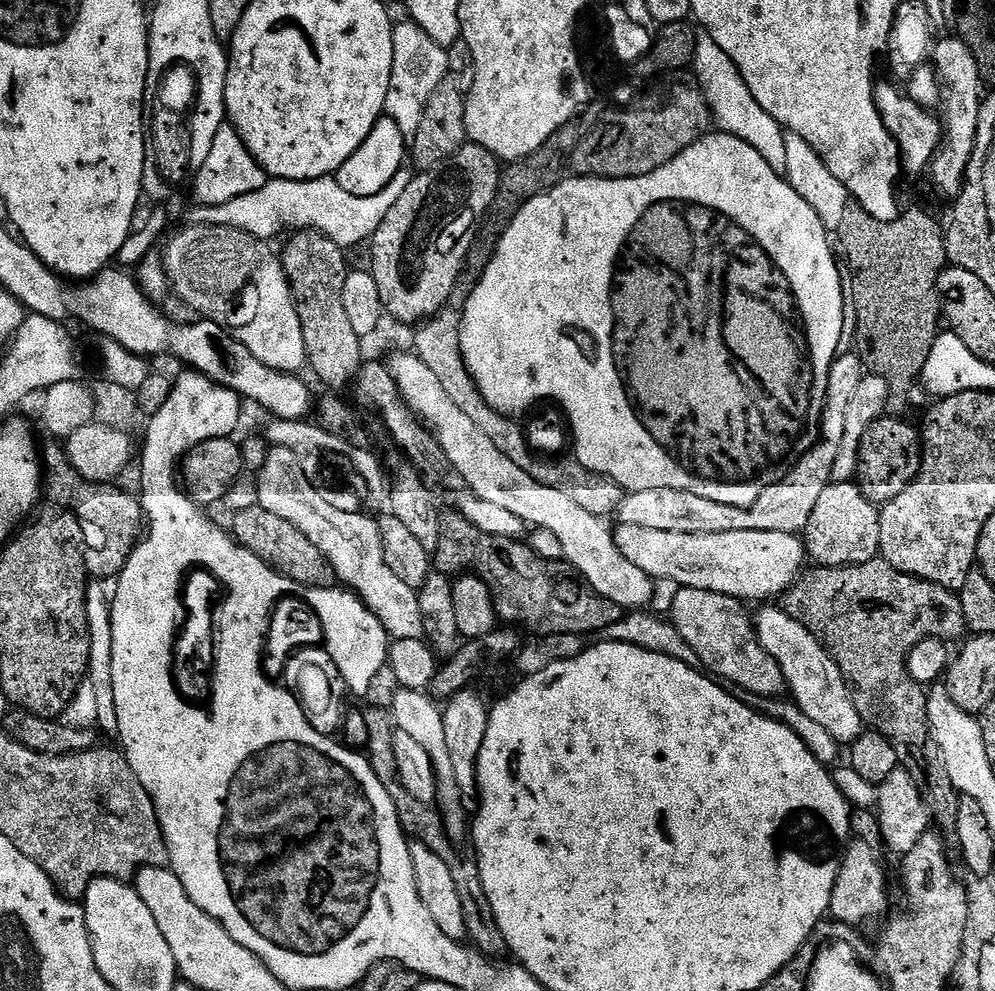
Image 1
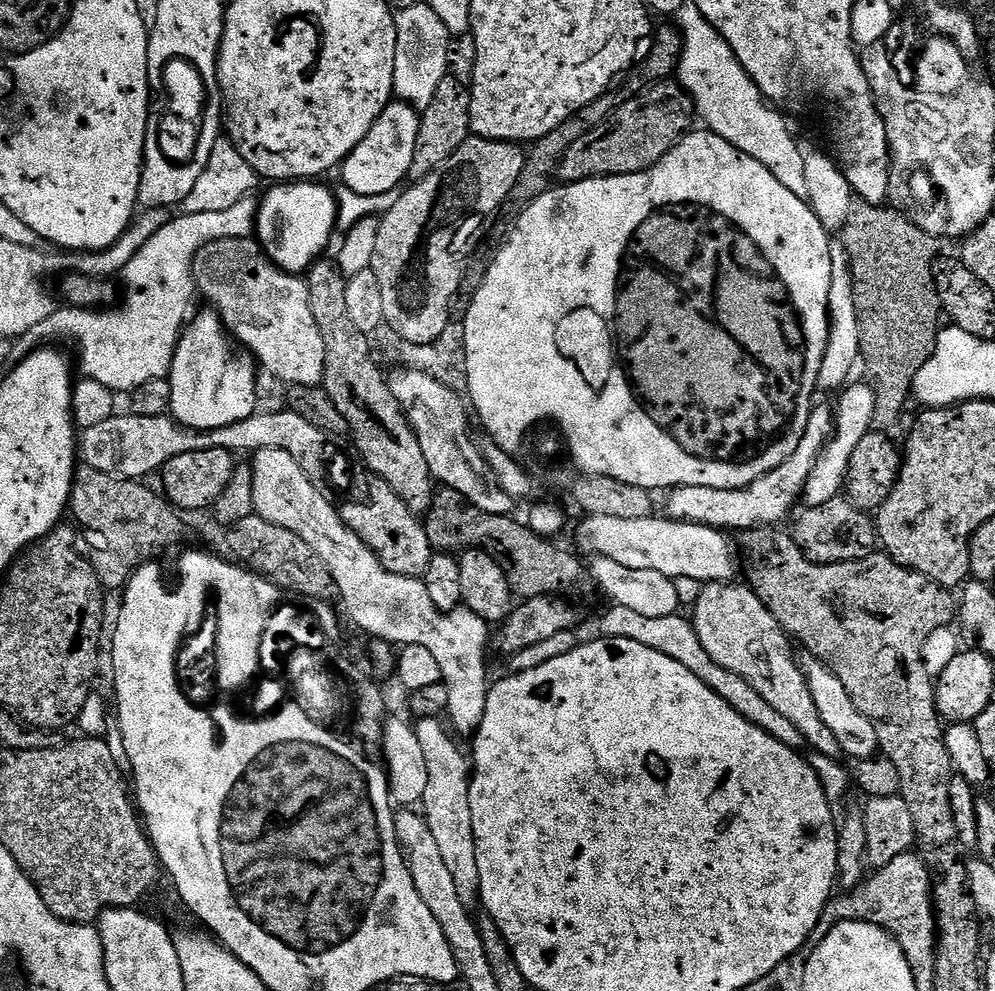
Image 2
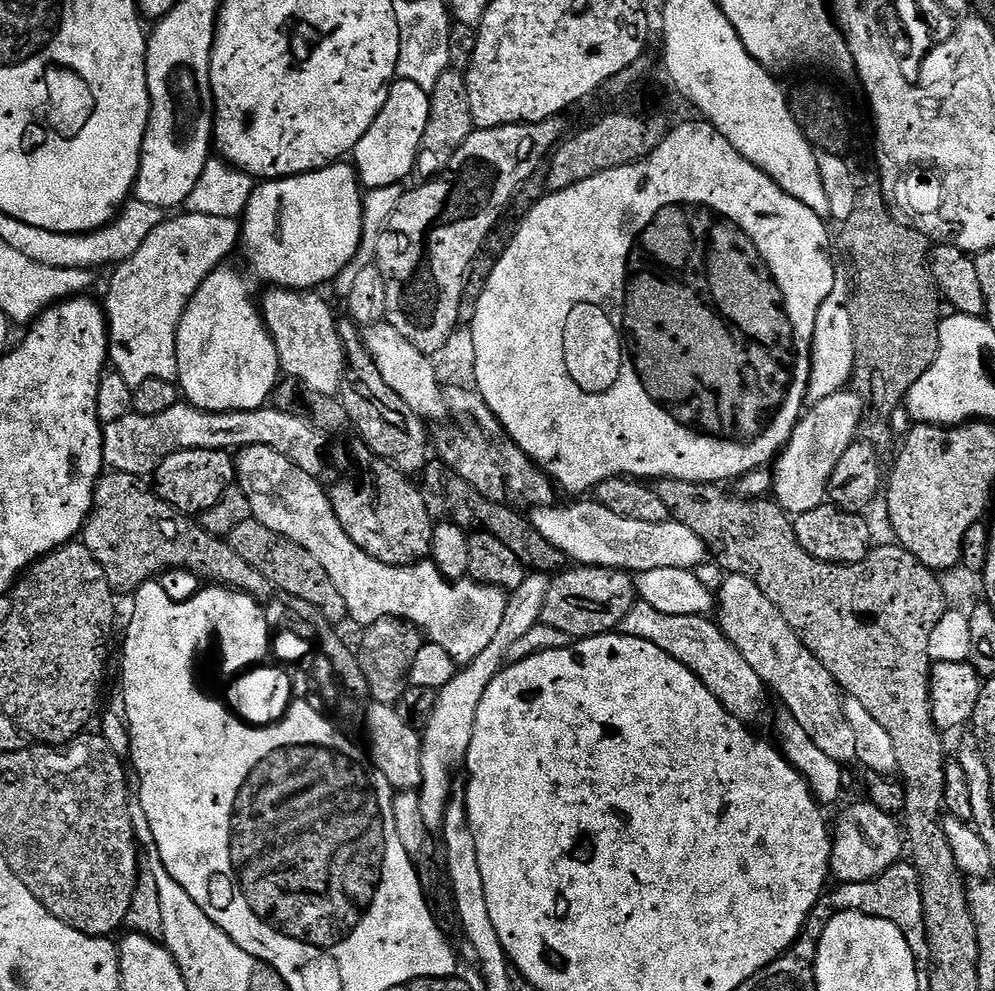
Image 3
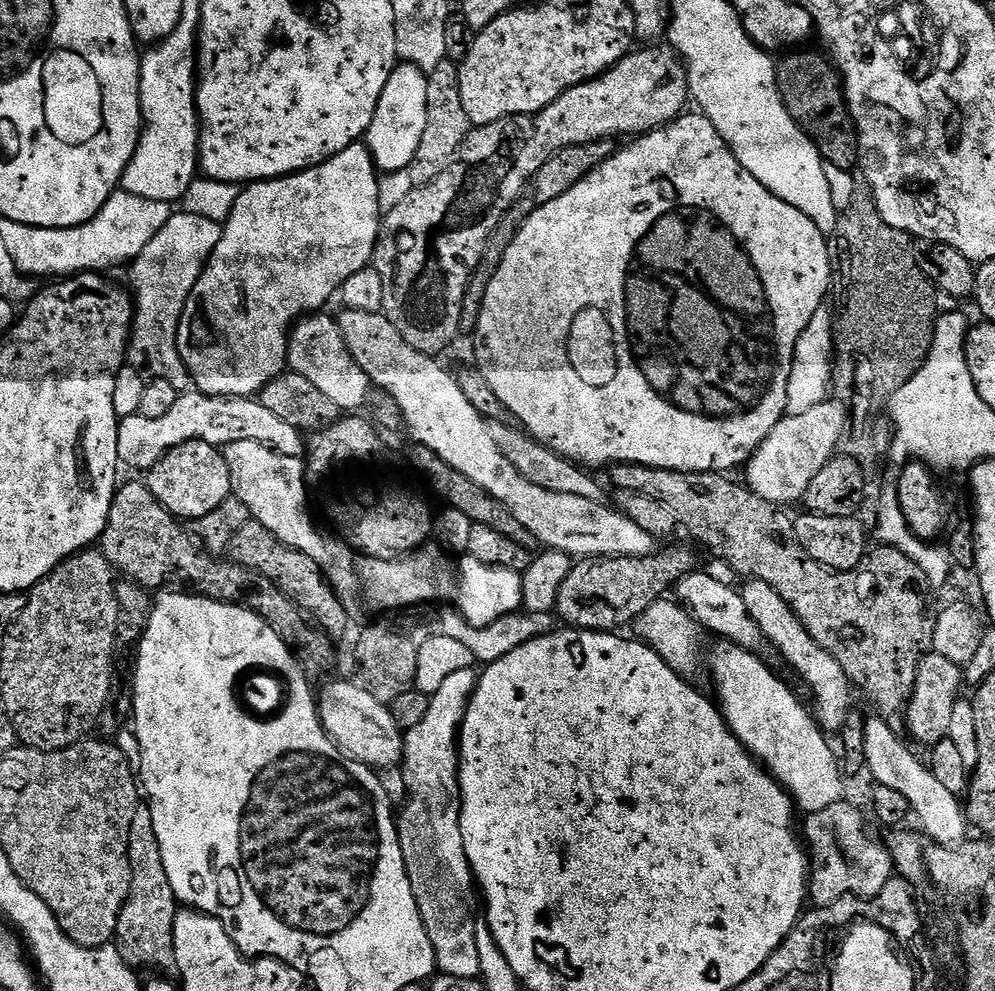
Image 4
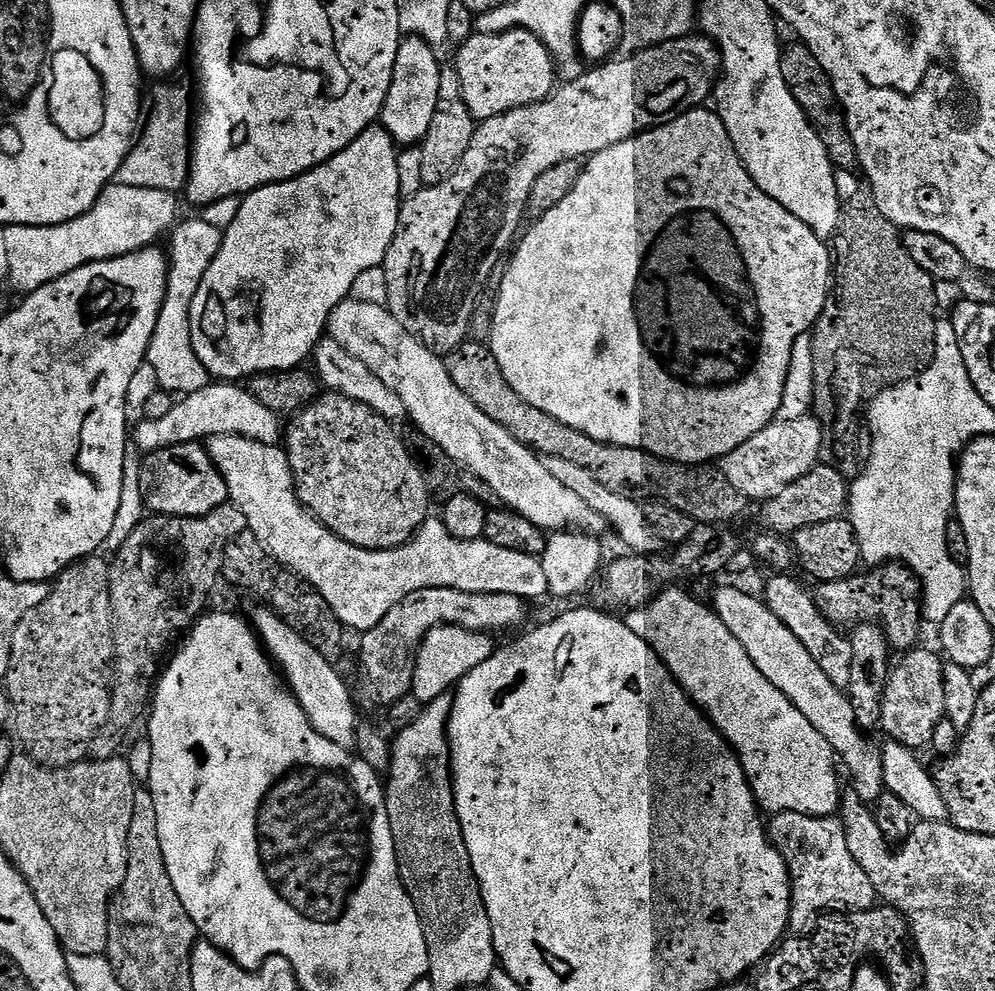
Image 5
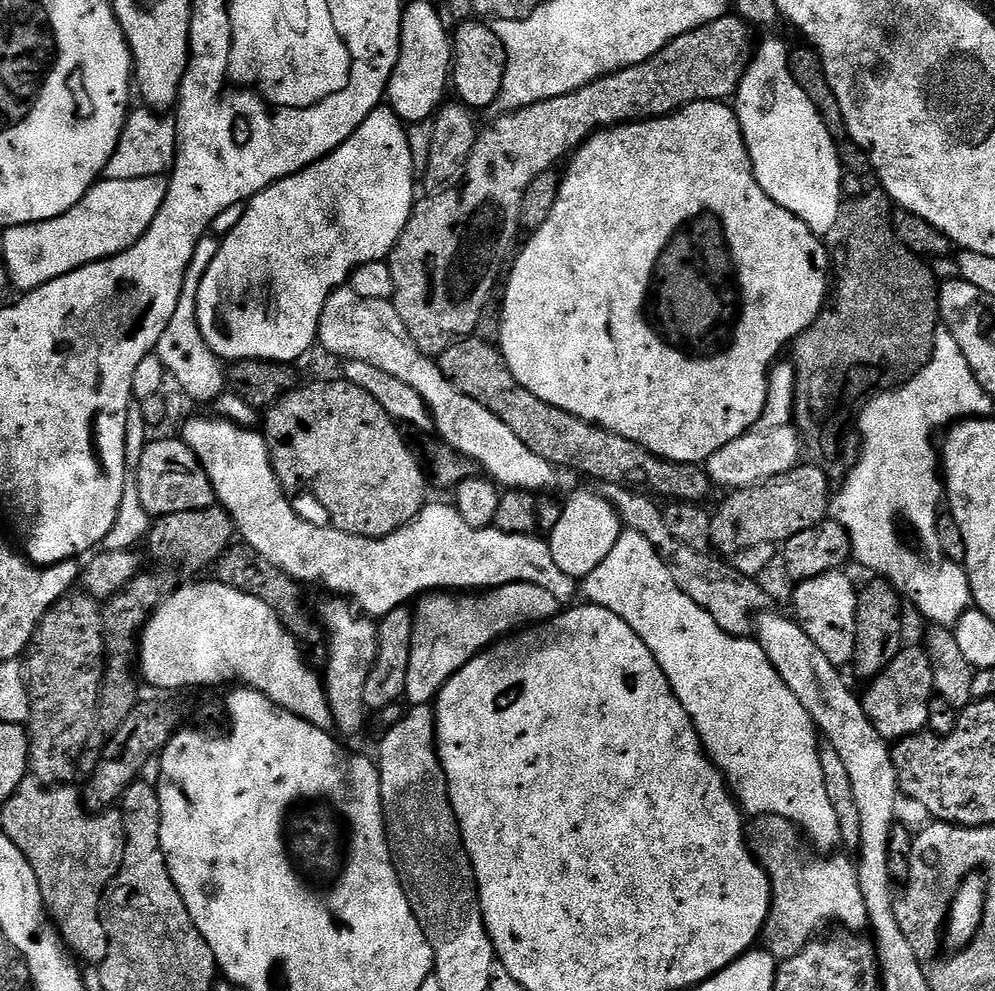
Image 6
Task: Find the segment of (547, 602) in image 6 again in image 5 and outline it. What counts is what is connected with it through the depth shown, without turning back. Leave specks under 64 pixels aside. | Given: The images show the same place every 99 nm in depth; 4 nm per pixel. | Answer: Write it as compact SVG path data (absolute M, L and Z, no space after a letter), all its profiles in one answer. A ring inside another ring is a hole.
M439 624L436 628L431 628L416 655L411 695L416 696L421 705L428 704L439 696L449 695L461 678L474 670L474 666L482 666L482 662L492 656L492 640L489 633L471 632L459 624Z

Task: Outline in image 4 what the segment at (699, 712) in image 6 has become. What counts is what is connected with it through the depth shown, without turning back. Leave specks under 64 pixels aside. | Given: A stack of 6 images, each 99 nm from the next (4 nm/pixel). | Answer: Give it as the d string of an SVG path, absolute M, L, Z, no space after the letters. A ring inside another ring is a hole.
M728 642L716 653L710 656L710 680L716 683L716 692L720 695L718 707L724 713L724 721L729 730L744 743L744 747L756 757L757 761L773 778L788 791L795 807L801 808L801 813L821 812L826 806L834 806L845 795L846 781L842 775L842 764L838 752L828 745L829 737L823 728L816 723L816 717L800 705L800 700L756 657L755 651L747 648L737 648Z

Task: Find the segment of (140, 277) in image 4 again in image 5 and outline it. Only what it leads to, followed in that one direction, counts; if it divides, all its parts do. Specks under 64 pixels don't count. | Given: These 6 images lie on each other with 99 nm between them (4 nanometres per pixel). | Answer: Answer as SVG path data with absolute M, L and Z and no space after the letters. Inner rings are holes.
M196 218L186 221L185 224L177 223L171 236L172 249L169 247L166 252L168 289L158 326L148 347L146 362L154 366L154 374L158 374L158 382L163 391L186 397L202 390L210 382L206 366L202 366L202 362L198 362L198 354L194 354L190 338L190 306L194 302L194 294L198 294L198 286L202 286L202 278L210 262L214 262L218 254L222 232L221 229L210 226L210 222L203 218Z

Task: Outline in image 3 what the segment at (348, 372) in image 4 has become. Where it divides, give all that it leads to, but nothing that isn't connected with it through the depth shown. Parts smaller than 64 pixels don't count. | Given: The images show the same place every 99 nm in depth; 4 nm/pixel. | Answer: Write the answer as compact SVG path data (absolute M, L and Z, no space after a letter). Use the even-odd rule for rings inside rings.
M273 287L264 296L262 315L278 350L281 373L302 382L310 390L318 390L318 394L336 396L344 381L344 343L340 337L338 316L332 313L331 306L322 297L316 295L320 294Z

